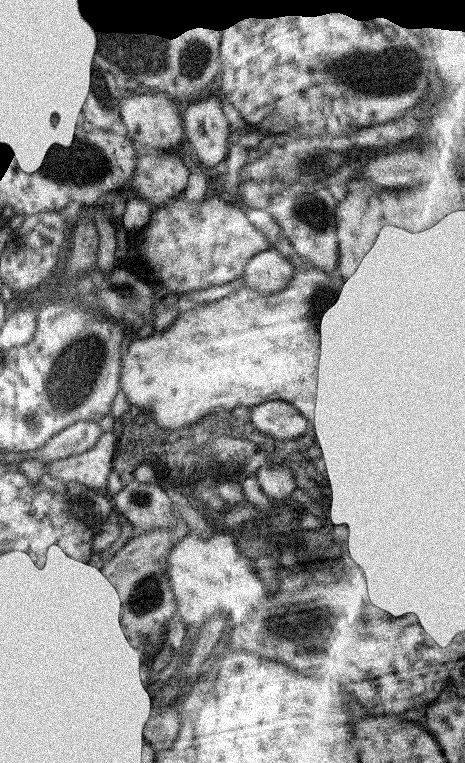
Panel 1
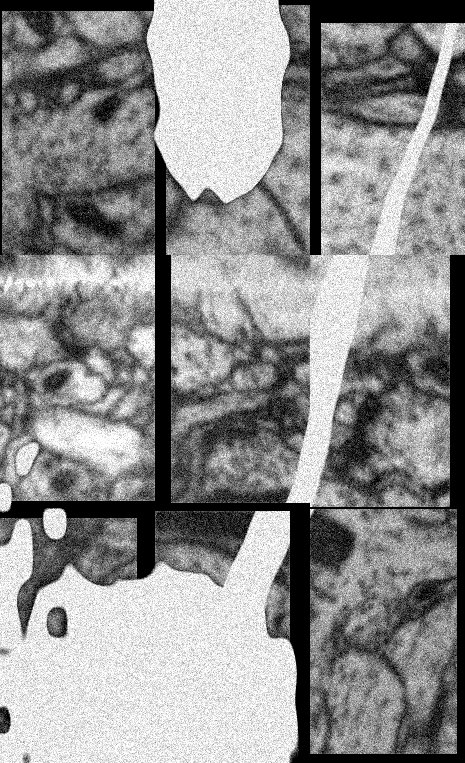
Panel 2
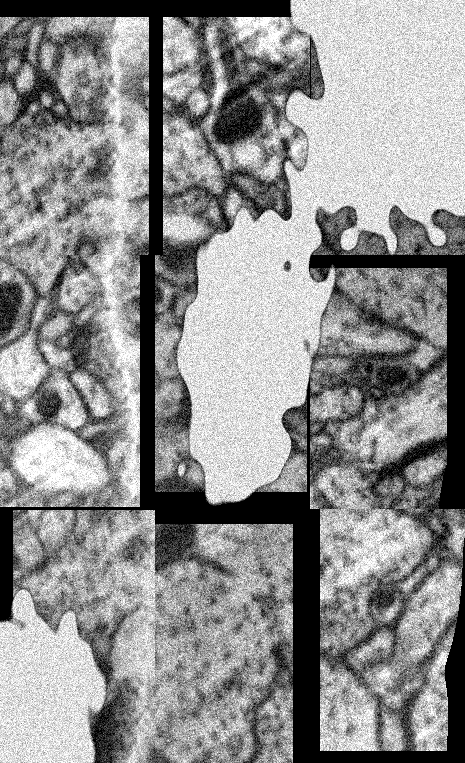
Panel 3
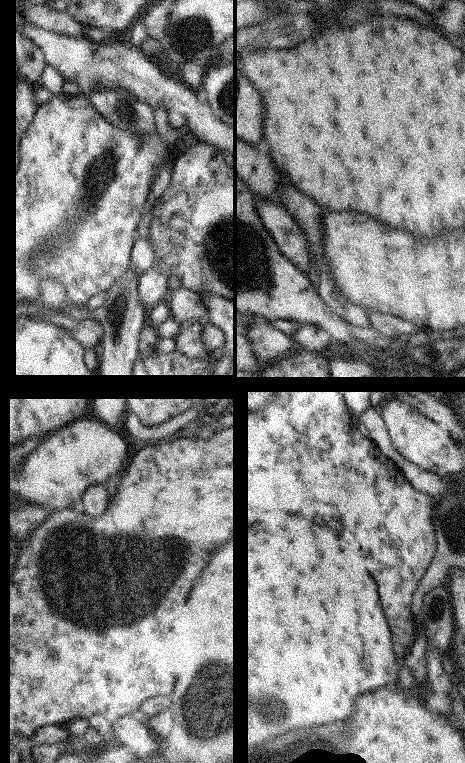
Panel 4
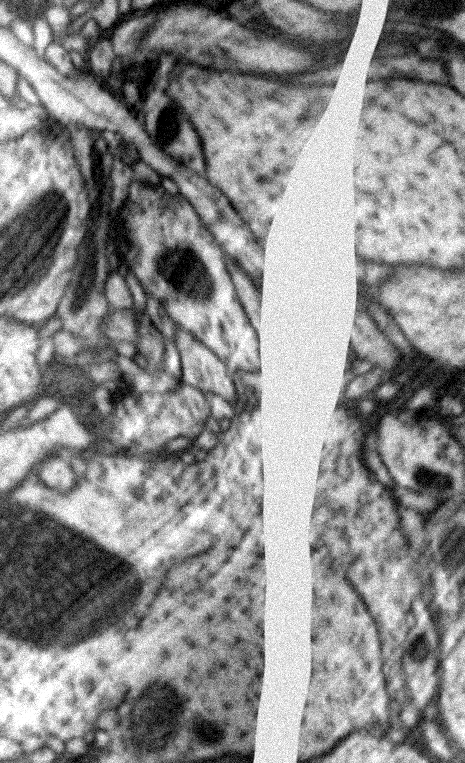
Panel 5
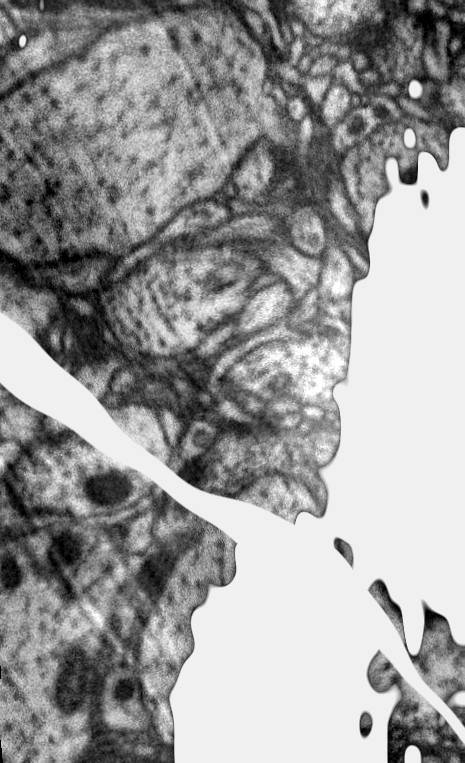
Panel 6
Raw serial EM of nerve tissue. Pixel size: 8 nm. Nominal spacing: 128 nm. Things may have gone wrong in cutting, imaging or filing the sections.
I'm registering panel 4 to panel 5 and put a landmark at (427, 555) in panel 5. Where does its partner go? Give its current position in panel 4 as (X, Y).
(426, 522)

